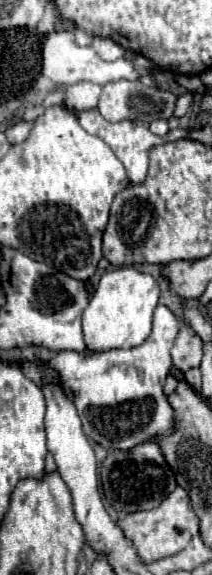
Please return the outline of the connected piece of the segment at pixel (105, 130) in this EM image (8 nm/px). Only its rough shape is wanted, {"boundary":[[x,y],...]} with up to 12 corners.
{"boundary":[[97,109],[79,111],[81,127],[101,137],[125,165],[131,183],[147,175],[153,145],[187,137],[161,139],[131,121],[109,123]]}

